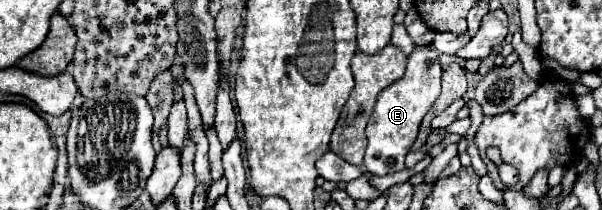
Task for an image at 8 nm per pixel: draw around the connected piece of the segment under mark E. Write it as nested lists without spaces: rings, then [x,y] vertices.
[[[428,46],[414,48],[414,52],[408,56],[406,74],[398,82],[380,92],[372,118],[368,120],[366,126],[368,138],[368,148],[364,156],[366,172],[370,172],[372,176],[384,176],[404,170],[404,158],[418,136],[420,122],[440,96],[440,74],[442,66],[438,62],[438,54]]]

